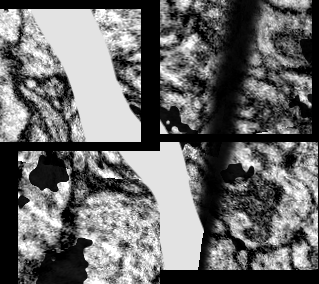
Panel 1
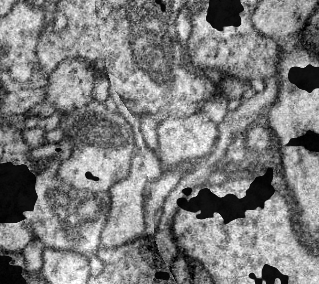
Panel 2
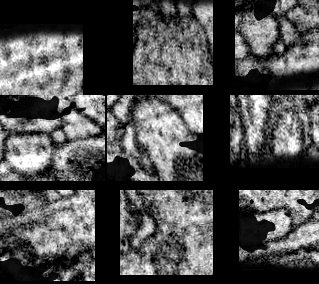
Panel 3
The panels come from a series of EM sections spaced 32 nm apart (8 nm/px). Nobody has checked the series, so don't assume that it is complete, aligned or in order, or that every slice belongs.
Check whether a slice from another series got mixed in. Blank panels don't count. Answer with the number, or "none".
none

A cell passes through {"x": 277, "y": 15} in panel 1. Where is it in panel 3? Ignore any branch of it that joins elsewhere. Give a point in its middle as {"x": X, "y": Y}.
{"x": 189, "y": 175}

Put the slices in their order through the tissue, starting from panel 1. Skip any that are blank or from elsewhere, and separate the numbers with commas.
1, 2, 3

